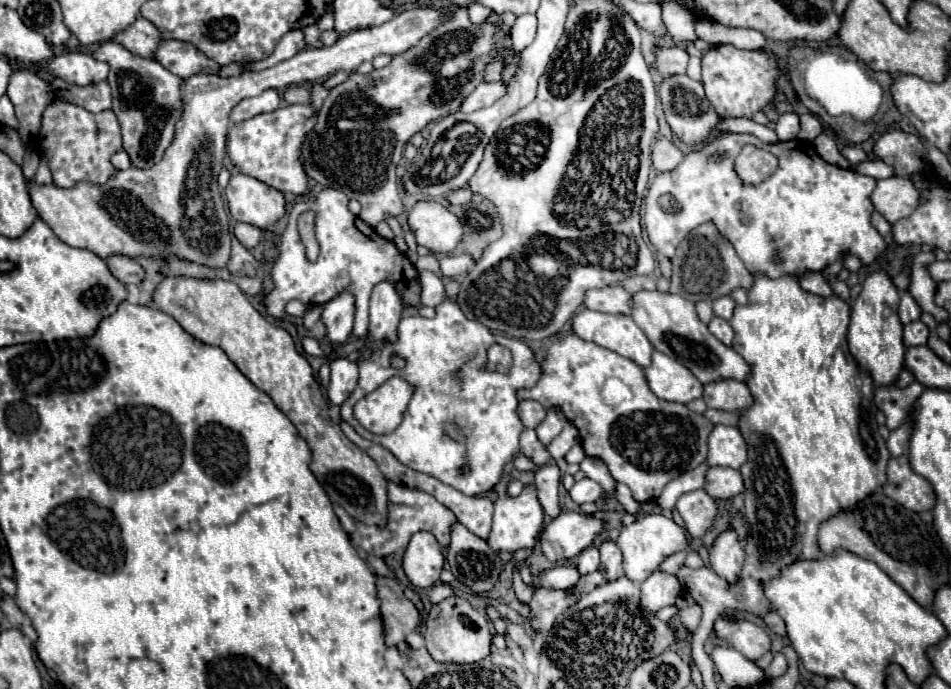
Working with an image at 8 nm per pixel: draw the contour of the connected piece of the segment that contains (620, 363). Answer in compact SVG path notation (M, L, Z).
M568 333L560 339L556 339L548 347L548 353L542 361L540 381L536 383L536 389L532 387L532 389L518 391L518 399L524 399L524 395L528 395L528 399L536 399L546 409L550 405L560 407L562 413L566 415L566 419L570 423L574 423L574 427L578 429L584 453L588 457L602 459L606 463L610 475L616 481L626 483L632 491L632 497L638 503L658 499L662 487L668 481L698 467L706 459L706 451L708 451L706 439L714 425L708 423L708 419L704 419L704 415L690 411L682 403L670 403L670 401L658 399L656 395L652 395L640 365L636 365L634 361L630 361L606 347L584 341L574 333Z

